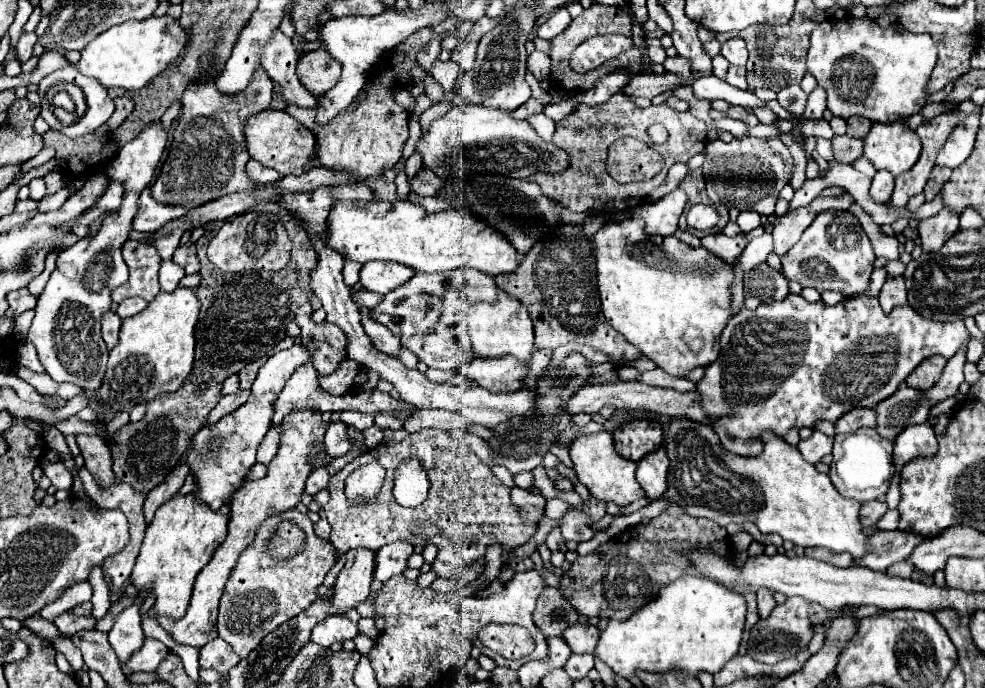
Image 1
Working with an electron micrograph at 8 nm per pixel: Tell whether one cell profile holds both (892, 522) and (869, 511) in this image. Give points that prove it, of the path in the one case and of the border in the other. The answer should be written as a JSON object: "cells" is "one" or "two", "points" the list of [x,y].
{"cells":"two","points":[[875,526],[876,522],[878,522],[878,520],[880,520],[880,518],[882,518],[882,516],[884,516],[884,514],[889,509]]}

